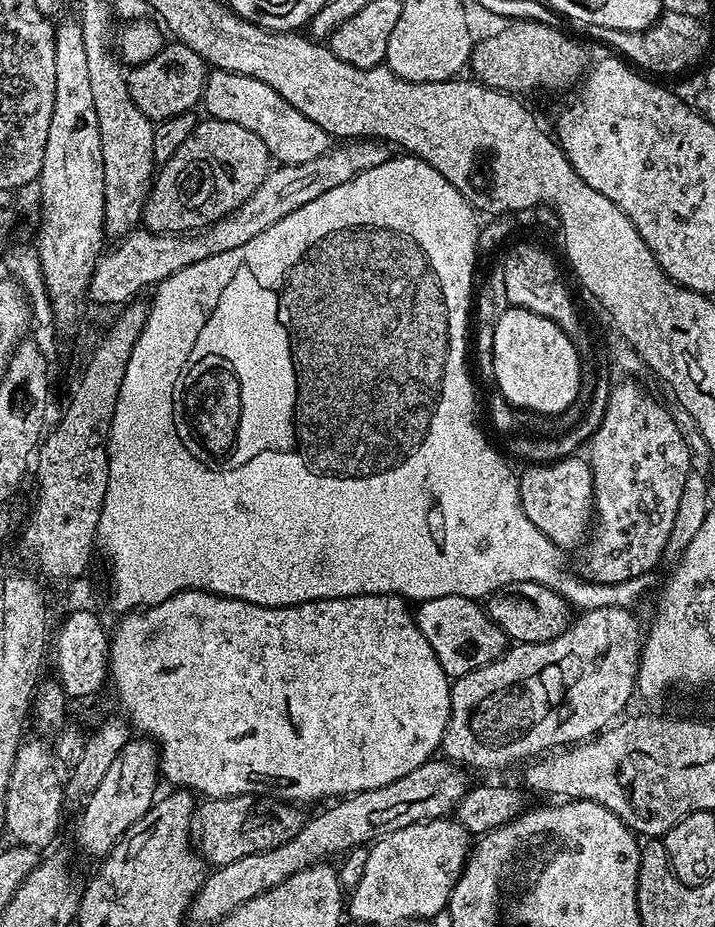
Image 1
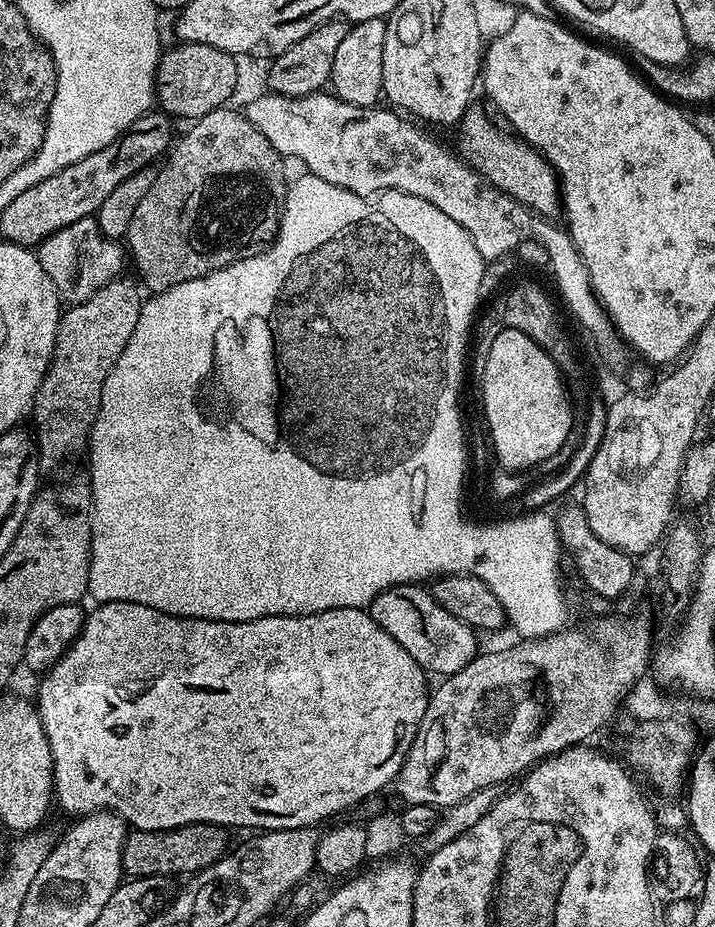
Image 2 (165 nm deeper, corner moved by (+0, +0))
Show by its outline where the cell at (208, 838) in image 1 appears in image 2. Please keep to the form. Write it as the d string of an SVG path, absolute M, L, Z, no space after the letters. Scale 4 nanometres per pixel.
M187 824L170 830L132 830L122 846L124 876L187 877L208 868L225 855L229 833L218 824Z

